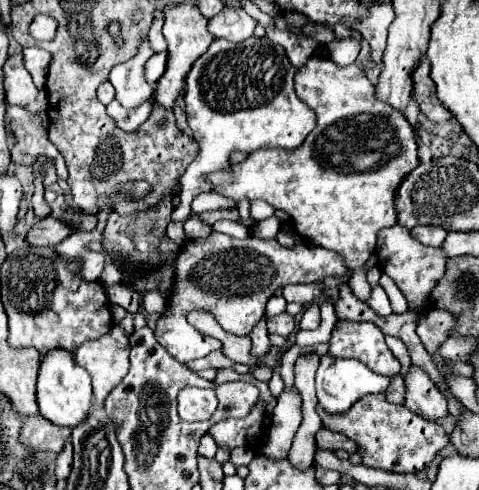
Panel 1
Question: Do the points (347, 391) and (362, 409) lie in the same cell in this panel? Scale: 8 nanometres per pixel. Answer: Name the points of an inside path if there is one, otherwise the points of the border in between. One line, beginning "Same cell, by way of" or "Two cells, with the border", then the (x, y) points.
Two cells, with the border (318, 407), (328, 415), (341, 415), (349, 411), (350, 407), (358, 399), (366, 395), (385, 394)

